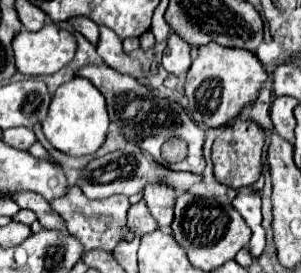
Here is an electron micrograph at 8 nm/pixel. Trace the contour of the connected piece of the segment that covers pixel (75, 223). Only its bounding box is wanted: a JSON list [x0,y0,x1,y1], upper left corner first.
[50,187,130,253]

